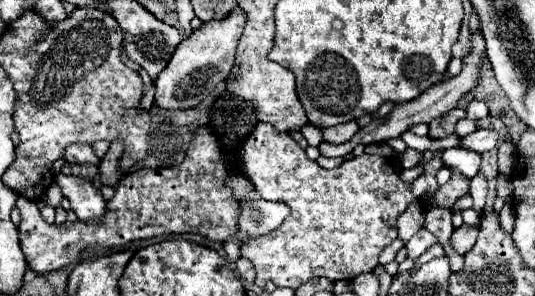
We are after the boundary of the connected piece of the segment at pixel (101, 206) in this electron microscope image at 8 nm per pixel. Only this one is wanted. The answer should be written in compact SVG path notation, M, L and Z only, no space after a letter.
M56 175L56 185L62 189L62 193L70 199L72 211L78 215L80 221L102 221L106 215L106 201L102 199L102 193L84 179L78 179L74 175Z

